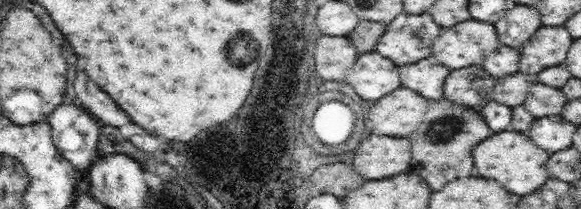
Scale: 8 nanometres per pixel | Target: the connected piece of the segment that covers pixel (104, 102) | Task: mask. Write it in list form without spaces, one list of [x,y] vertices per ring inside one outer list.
[[[85,72],[77,74],[77,80],[74,82],[76,97],[82,101],[85,110],[89,110],[93,116],[96,116],[101,122],[111,124],[111,126],[123,126],[129,124],[131,118],[113,102],[109,94],[105,94],[95,82],[89,80]]]

